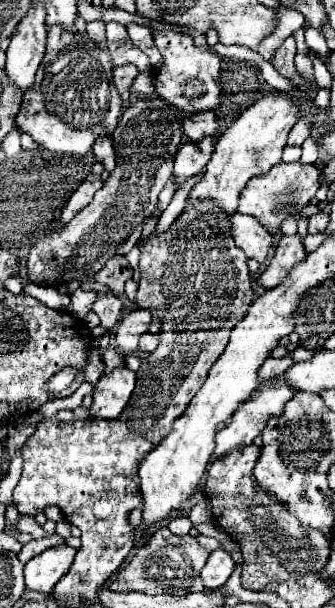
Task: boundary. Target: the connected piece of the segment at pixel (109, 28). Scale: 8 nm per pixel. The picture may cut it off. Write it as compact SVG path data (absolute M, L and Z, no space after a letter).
M108 22L106 24L106 48L112 54L112 62L114 66L122 66L122 64L136 64L140 72L148 72L150 60L146 58L146 54L142 50L138 50L128 34L126 34L126 26L124 24L116 24L116 22Z

